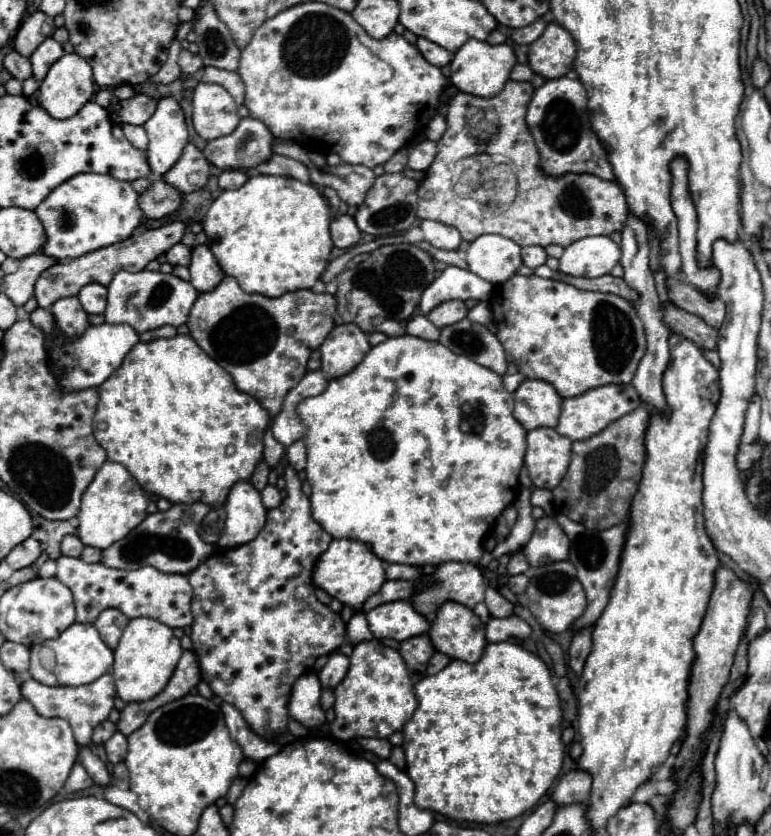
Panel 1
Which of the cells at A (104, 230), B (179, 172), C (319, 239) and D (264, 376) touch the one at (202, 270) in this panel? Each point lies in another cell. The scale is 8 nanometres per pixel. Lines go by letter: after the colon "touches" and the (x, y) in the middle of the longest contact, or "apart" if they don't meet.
A: apart
B: apart
C: touches (216, 259)
D: touches (213, 287)

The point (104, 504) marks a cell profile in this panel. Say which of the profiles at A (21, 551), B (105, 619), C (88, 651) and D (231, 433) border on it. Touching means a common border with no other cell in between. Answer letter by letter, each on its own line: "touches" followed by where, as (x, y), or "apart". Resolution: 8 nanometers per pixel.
A: apart
B: apart
C: apart
D: touches (131, 475)

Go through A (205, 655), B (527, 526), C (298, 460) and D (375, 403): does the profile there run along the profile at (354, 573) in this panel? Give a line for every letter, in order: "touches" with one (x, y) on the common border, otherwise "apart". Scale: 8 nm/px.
A: touches (316, 562)
B: apart
C: apart
D: touches (365, 544)

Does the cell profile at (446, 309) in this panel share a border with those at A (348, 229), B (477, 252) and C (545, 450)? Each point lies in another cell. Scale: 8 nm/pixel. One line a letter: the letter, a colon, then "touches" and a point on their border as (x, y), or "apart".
A: apart
B: apart
C: apart

